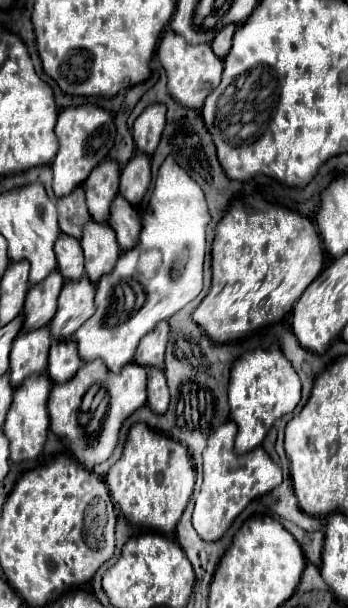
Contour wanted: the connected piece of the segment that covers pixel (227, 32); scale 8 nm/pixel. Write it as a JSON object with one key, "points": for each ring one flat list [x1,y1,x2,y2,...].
{"points":[[230,23,228,27,222,27,222,29,216,33,216,37,214,37,214,41,212,41,212,51,214,51,218,57,226,57,228,49,230,49,230,45,232,45,232,35,234,35,234,31,236,31,236,25]]}

